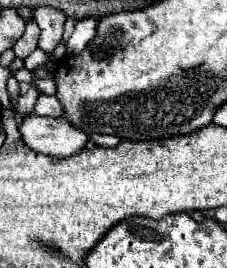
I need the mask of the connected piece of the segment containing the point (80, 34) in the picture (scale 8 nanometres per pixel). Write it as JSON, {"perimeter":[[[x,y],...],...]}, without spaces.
{"perimeter":[[[82,18],[78,20],[72,36],[66,40],[66,48],[70,56],[80,54],[80,50],[84,50],[84,46],[94,38],[96,34],[96,20],[94,18]]]}

